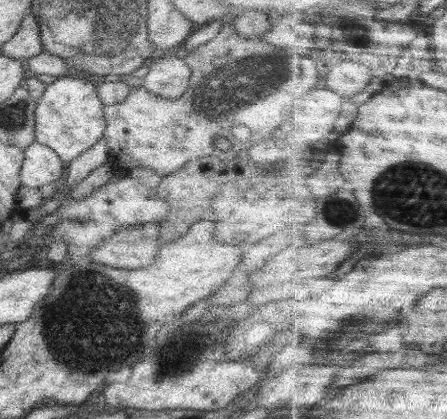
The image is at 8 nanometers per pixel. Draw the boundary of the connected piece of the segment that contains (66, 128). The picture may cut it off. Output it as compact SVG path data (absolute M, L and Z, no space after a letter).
M66 75L46 86L35 109L36 142L54 150L67 167L74 158L91 148L104 135L106 117L104 104L98 97L97 87L91 81Z

